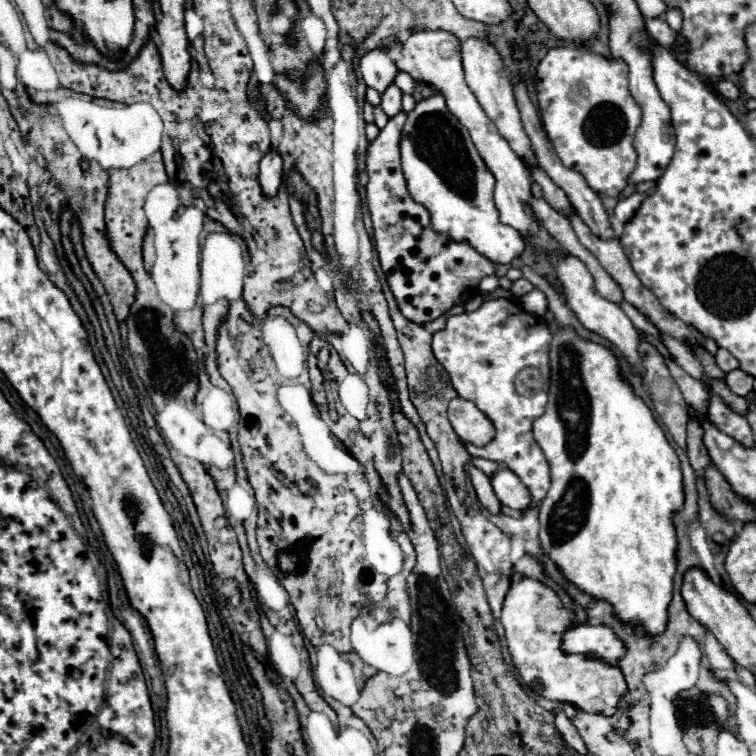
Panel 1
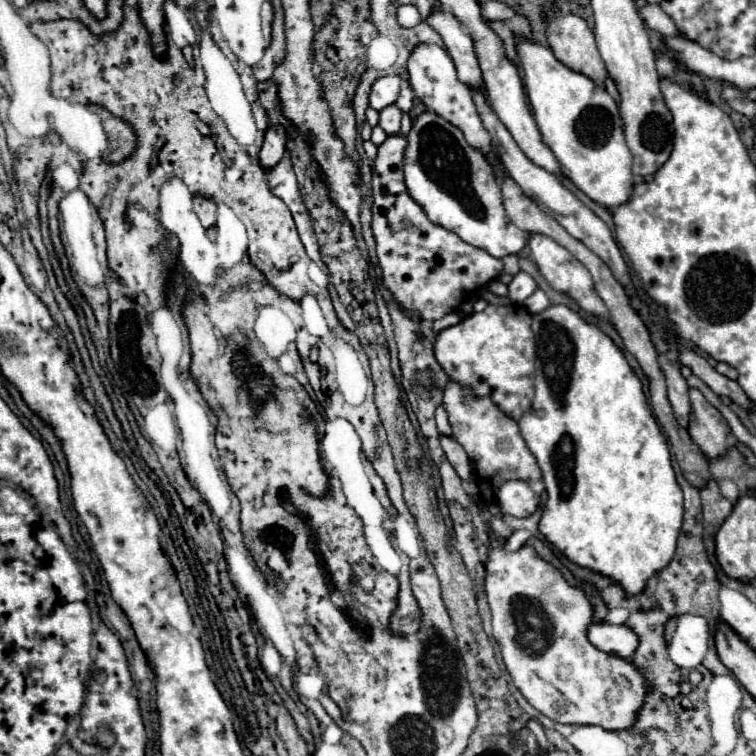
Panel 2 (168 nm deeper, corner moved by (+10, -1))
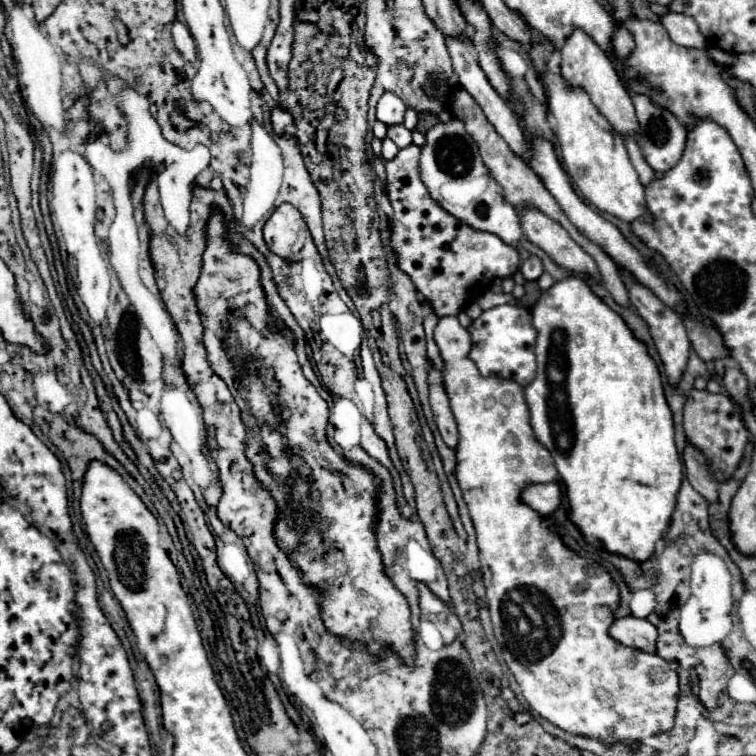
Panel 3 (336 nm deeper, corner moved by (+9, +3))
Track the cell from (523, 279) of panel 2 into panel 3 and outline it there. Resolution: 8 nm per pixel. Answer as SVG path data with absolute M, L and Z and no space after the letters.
M529 257L519 267L519 271L521 271L521 275L523 275L525 281L537 281L541 277L541 273L543 273L543 265L541 265L541 261L537 257Z

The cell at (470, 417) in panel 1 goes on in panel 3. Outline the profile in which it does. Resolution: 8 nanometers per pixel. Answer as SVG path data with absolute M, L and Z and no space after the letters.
M457 317L439 319L435 327L435 341L445 361L443 383L459 427L455 475L477 531L481 573L487 589L487 607L495 637L503 651L503 659L515 675L523 697L541 717L549 719L567 733L595 737L607 745L615 741L625 741L631 745L641 737L669 731L679 697L679 683L673 665L659 655L623 647L607 635L607 627L613 623L613 611L617 609L619 599L619 591L609 573L597 563L577 557L553 531L541 527L543 517L537 511L519 501L525 485L549 483L557 479L551 453L535 443L527 419L523 387L519 387L515 381L505 381L495 375L483 377L479 373L477 365L467 359L471 337L467 329L459 325Z

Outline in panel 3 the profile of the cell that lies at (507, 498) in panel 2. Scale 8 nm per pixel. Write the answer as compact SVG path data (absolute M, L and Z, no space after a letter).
M531 483L521 491L521 501L547 517L561 503L561 489L557 483Z

